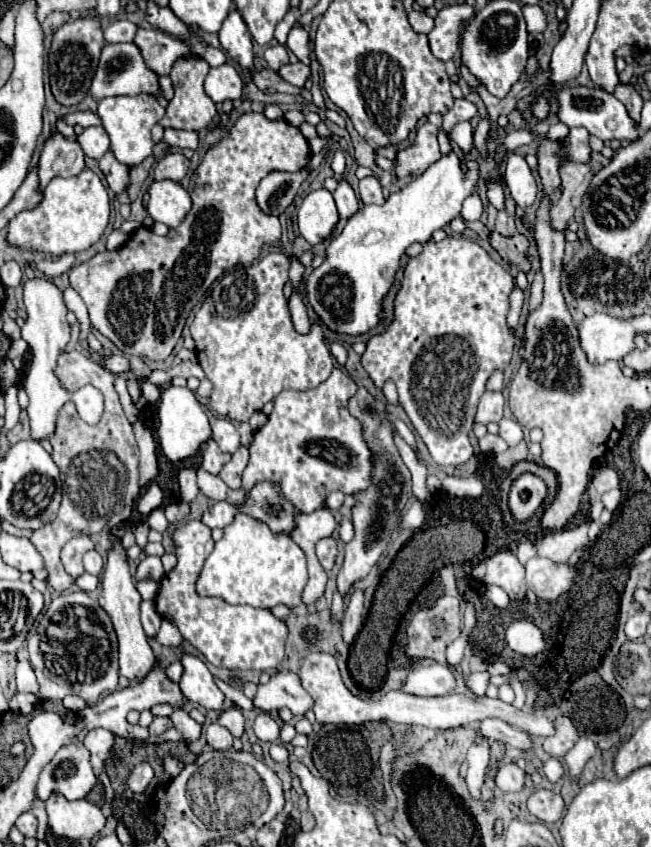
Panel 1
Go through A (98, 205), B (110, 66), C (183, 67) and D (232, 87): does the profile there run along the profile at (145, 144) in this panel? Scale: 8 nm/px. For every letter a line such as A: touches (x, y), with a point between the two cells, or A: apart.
A: apart
B: touches (126, 95)
C: touches (162, 117)
D: apart

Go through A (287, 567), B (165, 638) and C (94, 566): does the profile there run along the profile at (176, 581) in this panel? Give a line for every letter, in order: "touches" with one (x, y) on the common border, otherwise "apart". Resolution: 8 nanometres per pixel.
A: touches (221, 597)
B: touches (175, 625)
C: apart

